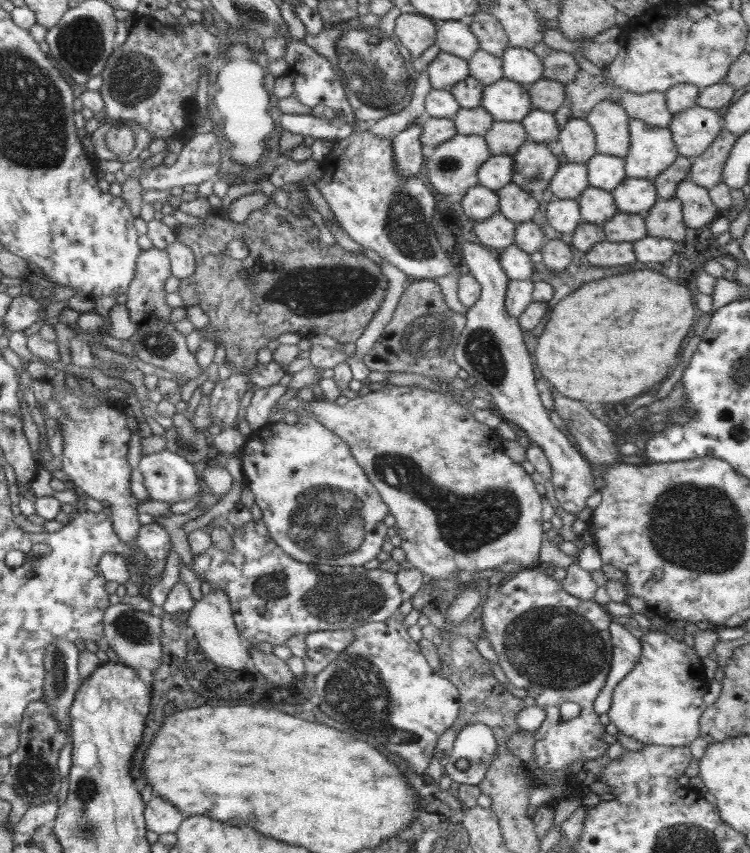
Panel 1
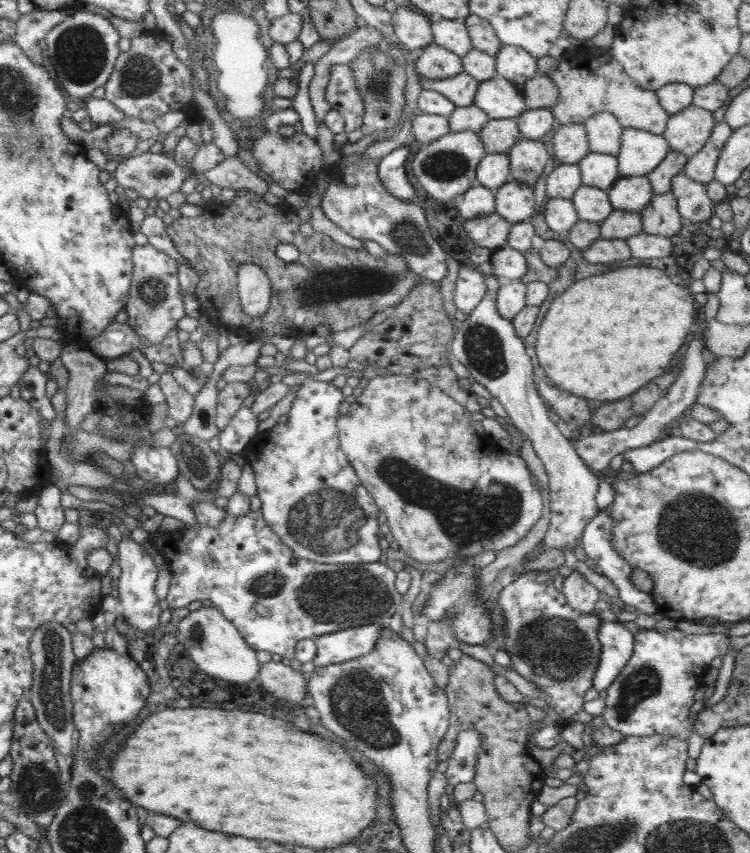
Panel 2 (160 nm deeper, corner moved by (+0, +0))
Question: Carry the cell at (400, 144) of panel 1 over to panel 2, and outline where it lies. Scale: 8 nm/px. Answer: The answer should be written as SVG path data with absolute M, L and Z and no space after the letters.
M407 143L391 151L378 163L378 178L381 179L384 189L400 201L412 201L416 194L412 182L408 182L406 168L404 168L408 154L410 149Z

